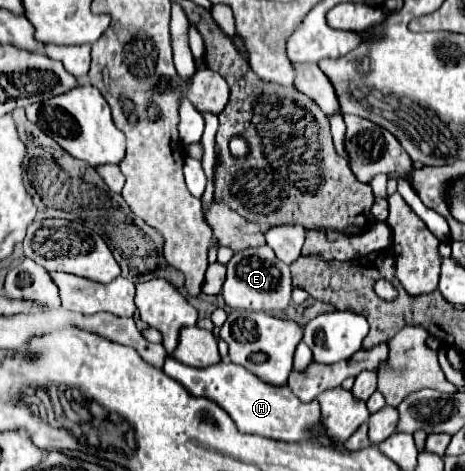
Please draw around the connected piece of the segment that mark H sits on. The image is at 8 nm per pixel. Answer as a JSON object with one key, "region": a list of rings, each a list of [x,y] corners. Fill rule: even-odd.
{"region":[[[166,357],[164,373],[168,377],[172,377],[174,381],[178,381],[192,397],[206,397],[206,399],[214,401],[216,405],[220,405],[232,417],[232,421],[238,425],[238,429],[242,433],[254,433],[254,435],[288,441],[288,443],[314,439],[314,441],[336,447],[326,437],[308,435],[308,429],[312,429],[312,427],[316,429],[318,419],[320,419],[320,407],[316,401],[302,403],[286,385],[284,387],[268,385],[236,363],[220,361],[220,363],[196,369],[196,367],[188,367],[188,365],[176,361],[174,357]]]}

